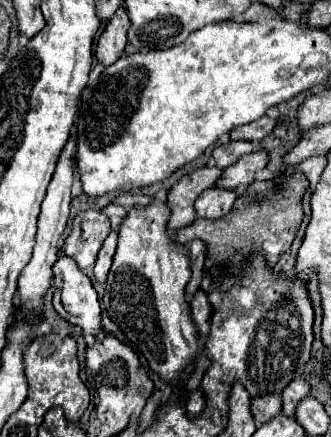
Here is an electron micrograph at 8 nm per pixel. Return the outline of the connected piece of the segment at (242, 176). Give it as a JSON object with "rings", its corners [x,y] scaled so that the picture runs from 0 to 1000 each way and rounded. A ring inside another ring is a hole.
{"rings":[[[792,341],[725,359],[707,378],[671,387],[671,400],[659,405],[653,428],[659,432],[701,432],[701,437],[719,432],[725,423],[749,428],[761,419],[761,410],[767,410],[767,396],[779,387],[804,382],[804,368],[810,368],[810,350],[792,346]]]}

